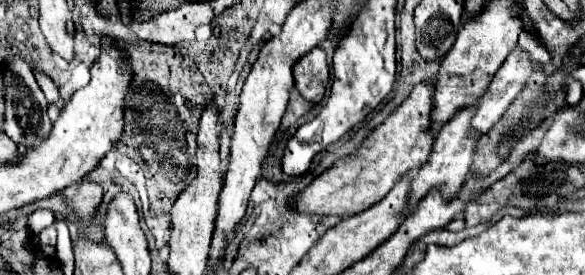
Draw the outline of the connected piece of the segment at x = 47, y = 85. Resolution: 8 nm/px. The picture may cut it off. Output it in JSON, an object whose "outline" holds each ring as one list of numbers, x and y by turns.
{"outline":[[33,71,33,74,39,84,41,90,43,91,48,104,57,104,60,99,60,94,57,86,52,82,52,80,41,74,40,72]]}

